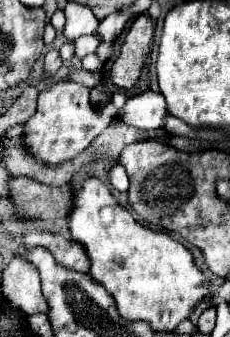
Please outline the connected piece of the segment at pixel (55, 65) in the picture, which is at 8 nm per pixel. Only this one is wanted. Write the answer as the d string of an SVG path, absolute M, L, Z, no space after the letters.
M51 49L51 51L45 55L45 71L47 71L47 73L55 73L59 67L61 67L61 55L59 55L57 49Z

